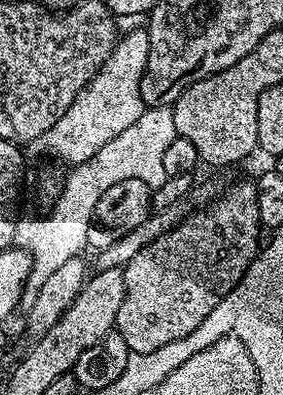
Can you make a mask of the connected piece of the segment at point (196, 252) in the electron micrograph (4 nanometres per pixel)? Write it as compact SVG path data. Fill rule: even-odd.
M237 183L234 187L224 188L223 193L204 209L198 209L186 219L176 223L171 230L163 233L147 249L139 249L135 257L124 267L125 292L123 305L119 305L119 317L116 330L127 341L132 353L152 353L170 341L179 341L187 337L187 333L195 333L203 322L203 317L231 293L231 289L247 273L251 261L258 252L259 205L257 204L257 184Z

